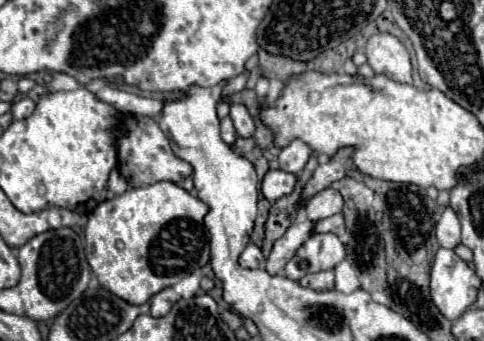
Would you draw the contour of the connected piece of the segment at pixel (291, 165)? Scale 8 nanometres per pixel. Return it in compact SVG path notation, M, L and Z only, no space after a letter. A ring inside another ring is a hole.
M293 139L287 147L281 149L279 153L279 165L283 171L289 171L289 173L299 173L305 163L309 161L309 155L311 155L311 149L307 143L303 143L301 139Z

